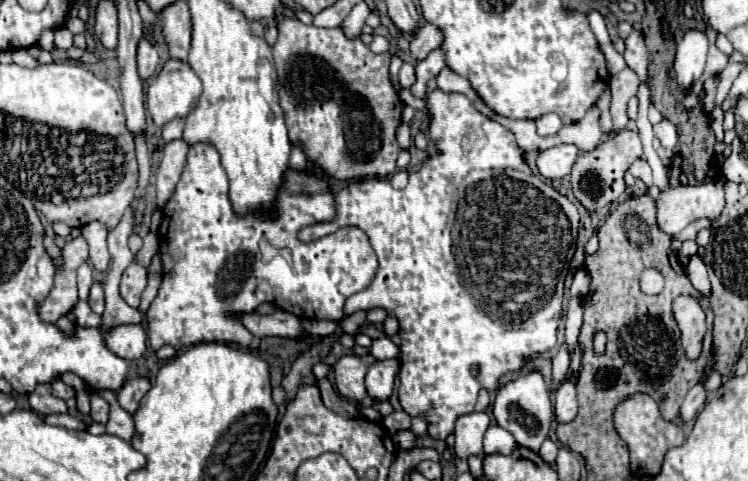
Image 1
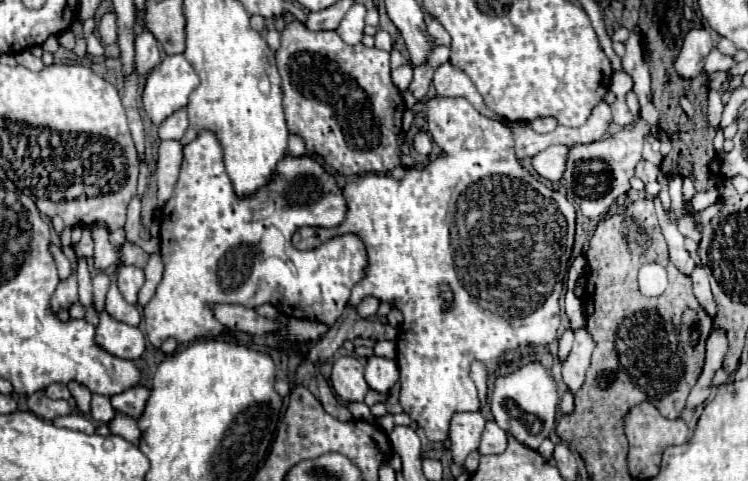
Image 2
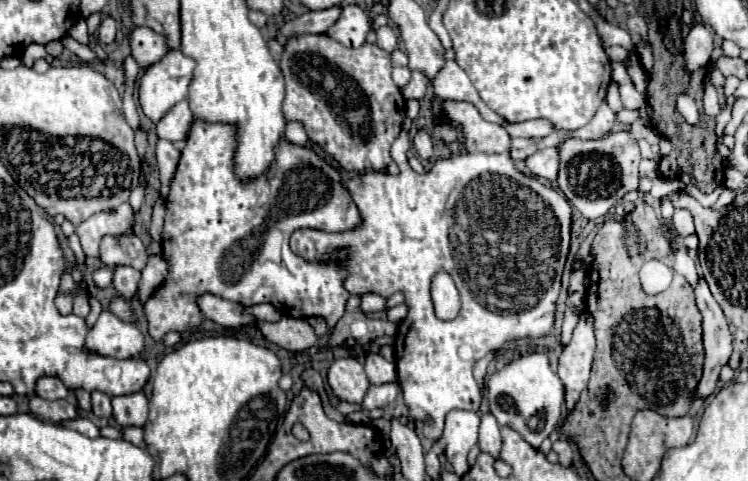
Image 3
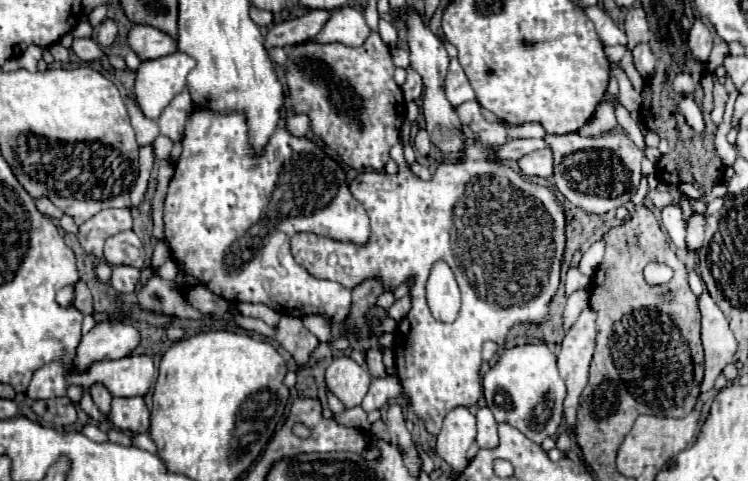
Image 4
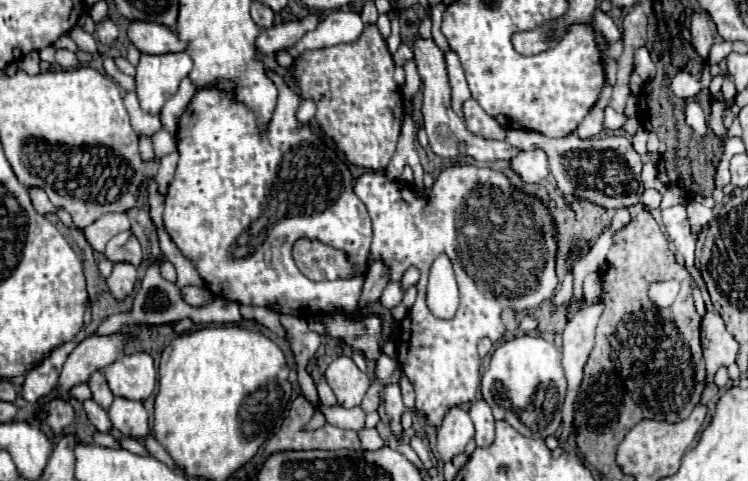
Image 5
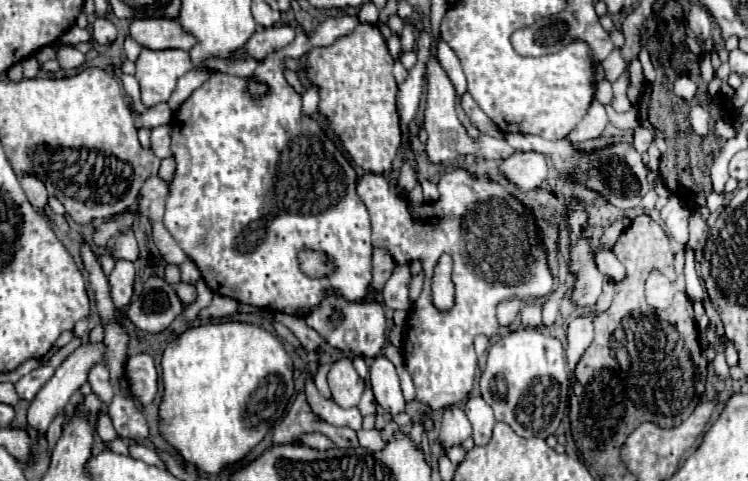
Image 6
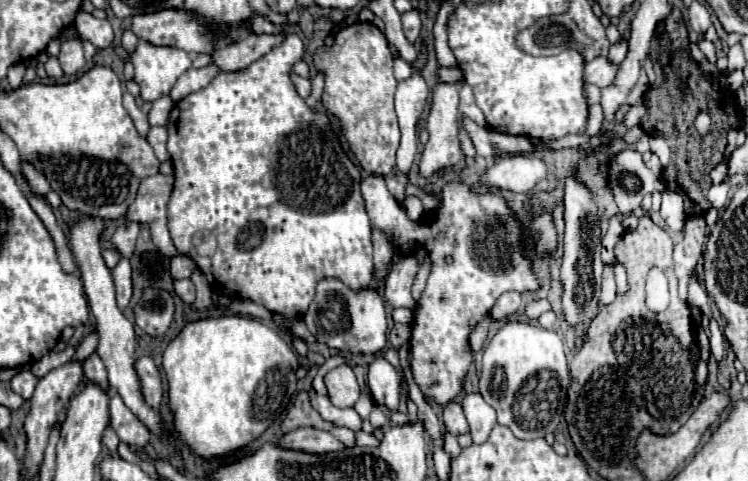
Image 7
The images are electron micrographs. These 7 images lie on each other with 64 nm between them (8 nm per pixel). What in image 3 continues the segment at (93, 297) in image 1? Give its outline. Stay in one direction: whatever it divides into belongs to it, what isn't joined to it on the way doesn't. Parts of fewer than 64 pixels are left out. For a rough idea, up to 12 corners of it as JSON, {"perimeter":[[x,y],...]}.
{"perimeter":[[106,266],[94,272],[96,288],[112,286],[112,270]]}

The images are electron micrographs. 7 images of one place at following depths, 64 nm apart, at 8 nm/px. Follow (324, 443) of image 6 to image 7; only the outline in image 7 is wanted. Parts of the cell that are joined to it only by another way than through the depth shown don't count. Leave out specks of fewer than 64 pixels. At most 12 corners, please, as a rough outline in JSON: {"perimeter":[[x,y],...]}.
{"perimeter":[[298,428],[280,446],[312,454],[344,448],[330,432]]}

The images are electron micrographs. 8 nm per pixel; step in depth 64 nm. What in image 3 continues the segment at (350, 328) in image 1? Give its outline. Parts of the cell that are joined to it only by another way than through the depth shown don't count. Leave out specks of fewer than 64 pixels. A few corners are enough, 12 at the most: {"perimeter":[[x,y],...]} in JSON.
{"perimeter":[[364,294],[360,308],[364,314],[380,312],[386,300],[378,294]]}

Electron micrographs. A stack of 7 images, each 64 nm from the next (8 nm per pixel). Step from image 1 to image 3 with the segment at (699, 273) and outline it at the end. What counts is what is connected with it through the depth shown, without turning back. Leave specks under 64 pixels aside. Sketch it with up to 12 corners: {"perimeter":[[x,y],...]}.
{"perimeter":[[704,278],[694,288],[704,326],[704,374],[692,398],[714,392],[732,354],[726,318]]}

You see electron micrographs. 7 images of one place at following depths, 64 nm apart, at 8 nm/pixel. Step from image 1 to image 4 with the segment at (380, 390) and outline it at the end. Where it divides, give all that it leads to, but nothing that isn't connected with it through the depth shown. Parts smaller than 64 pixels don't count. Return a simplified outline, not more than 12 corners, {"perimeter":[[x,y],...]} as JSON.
{"perimeter":[[368,350],[366,364],[372,378],[386,378],[388,372],[380,350]]}

